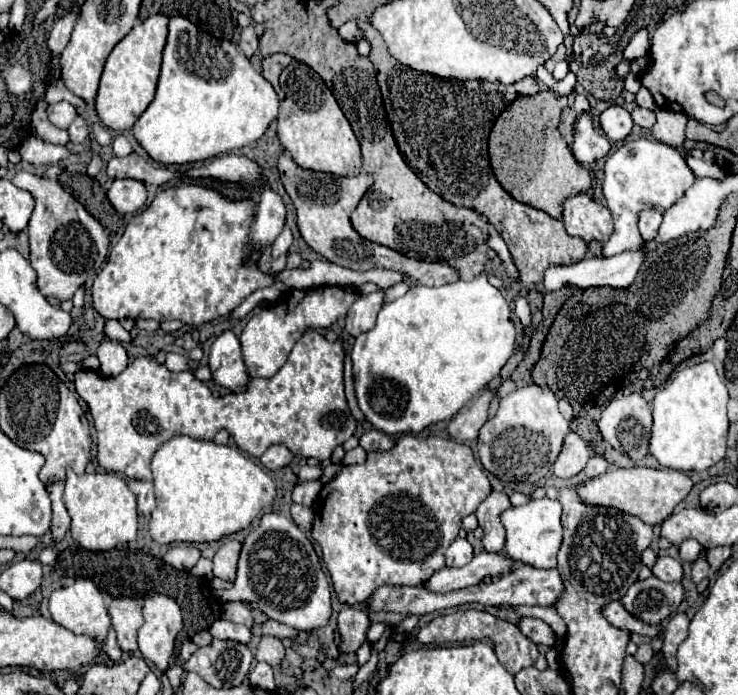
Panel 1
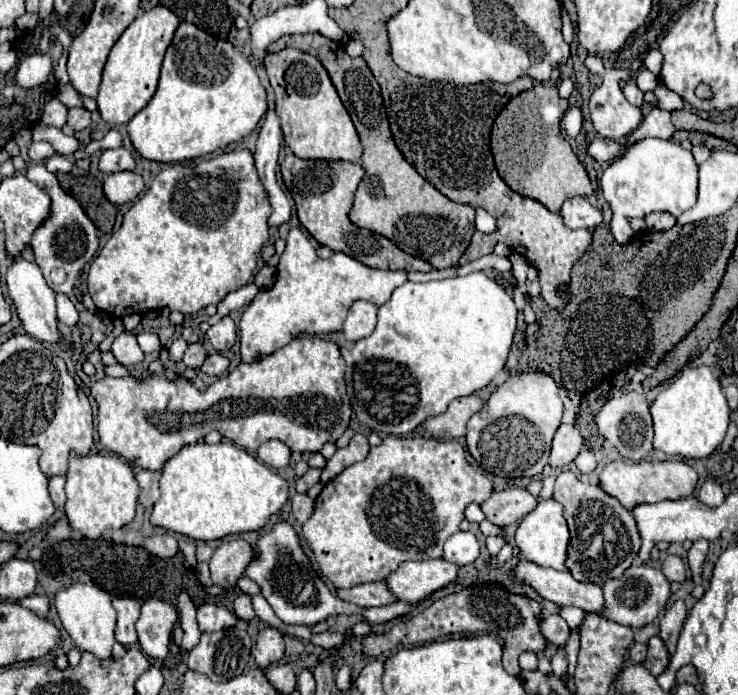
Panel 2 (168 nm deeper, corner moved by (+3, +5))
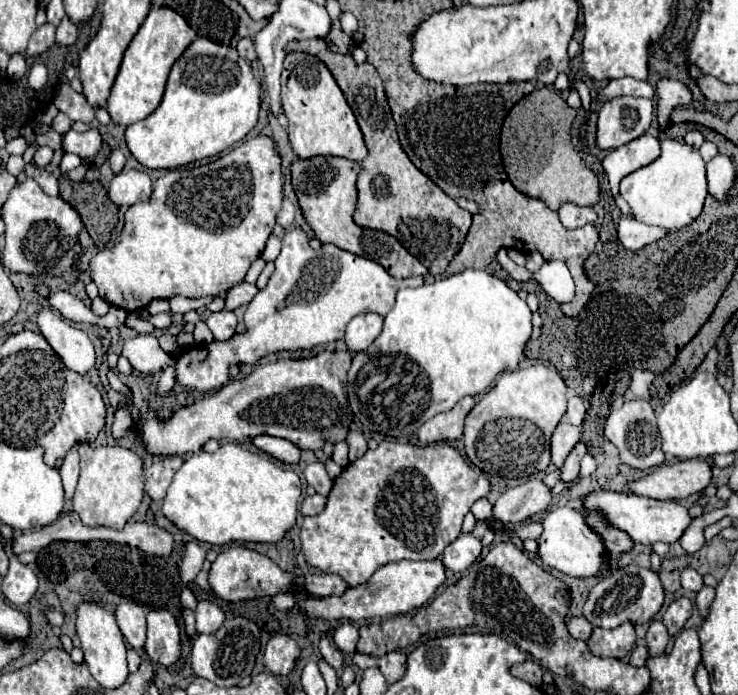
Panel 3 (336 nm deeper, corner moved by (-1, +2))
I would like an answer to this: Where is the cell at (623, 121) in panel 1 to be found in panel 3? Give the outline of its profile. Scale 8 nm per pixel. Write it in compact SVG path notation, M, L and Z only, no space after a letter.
M614 97L606 101L598 113L596 145L600 149L616 149L642 133L652 123L652 101L642 97Z

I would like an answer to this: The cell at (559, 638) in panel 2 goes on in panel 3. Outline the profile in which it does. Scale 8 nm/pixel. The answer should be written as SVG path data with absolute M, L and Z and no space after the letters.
M584 617L566 619L566 627L568 627L568 633L574 639L582 639L582 641L586 641L590 637L590 633L592 633L592 625Z

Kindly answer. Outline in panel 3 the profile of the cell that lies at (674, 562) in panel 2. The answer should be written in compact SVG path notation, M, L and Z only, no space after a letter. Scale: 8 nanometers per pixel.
M684 569L680 581L682 581L684 589L692 589L692 591L700 591L702 589L702 577L694 569Z

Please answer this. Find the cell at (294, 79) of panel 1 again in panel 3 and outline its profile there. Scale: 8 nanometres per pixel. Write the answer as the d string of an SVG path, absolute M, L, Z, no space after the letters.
M288 53L282 71L282 107L288 117L288 135L294 153L300 159L318 155L336 155L352 161L362 161L368 151L356 117L346 103L328 67L314 55Z

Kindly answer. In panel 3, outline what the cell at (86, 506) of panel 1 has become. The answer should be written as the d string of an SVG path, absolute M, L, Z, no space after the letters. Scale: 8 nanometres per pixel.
M82 443L80 451L80 479L72 497L74 511L86 527L120 529L138 511L144 497L142 461L136 453L124 447L94 447Z

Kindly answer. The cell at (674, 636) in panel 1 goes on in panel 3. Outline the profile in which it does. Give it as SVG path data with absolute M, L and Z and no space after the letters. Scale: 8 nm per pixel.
M680 597L674 603L670 603L670 607L664 613L664 625L666 625L668 633L672 637L678 635L682 631L684 623L690 619L690 615L692 615L692 603L690 603L690 599Z

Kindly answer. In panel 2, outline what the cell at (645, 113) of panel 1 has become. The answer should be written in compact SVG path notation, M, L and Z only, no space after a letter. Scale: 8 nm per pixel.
M628 80L624 86L622 86L622 92L624 92L624 96L626 96L626 100L628 102L632 102L632 104L636 104L636 106L642 106L642 90L636 86L636 82L634 80Z

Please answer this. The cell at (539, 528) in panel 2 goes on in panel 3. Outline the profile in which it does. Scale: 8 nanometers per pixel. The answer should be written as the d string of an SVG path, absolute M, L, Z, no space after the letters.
M572 507L550 509L542 521L542 535L538 537L538 555L546 567L562 571L570 577L592 577L608 569L600 537L584 523L584 515Z

